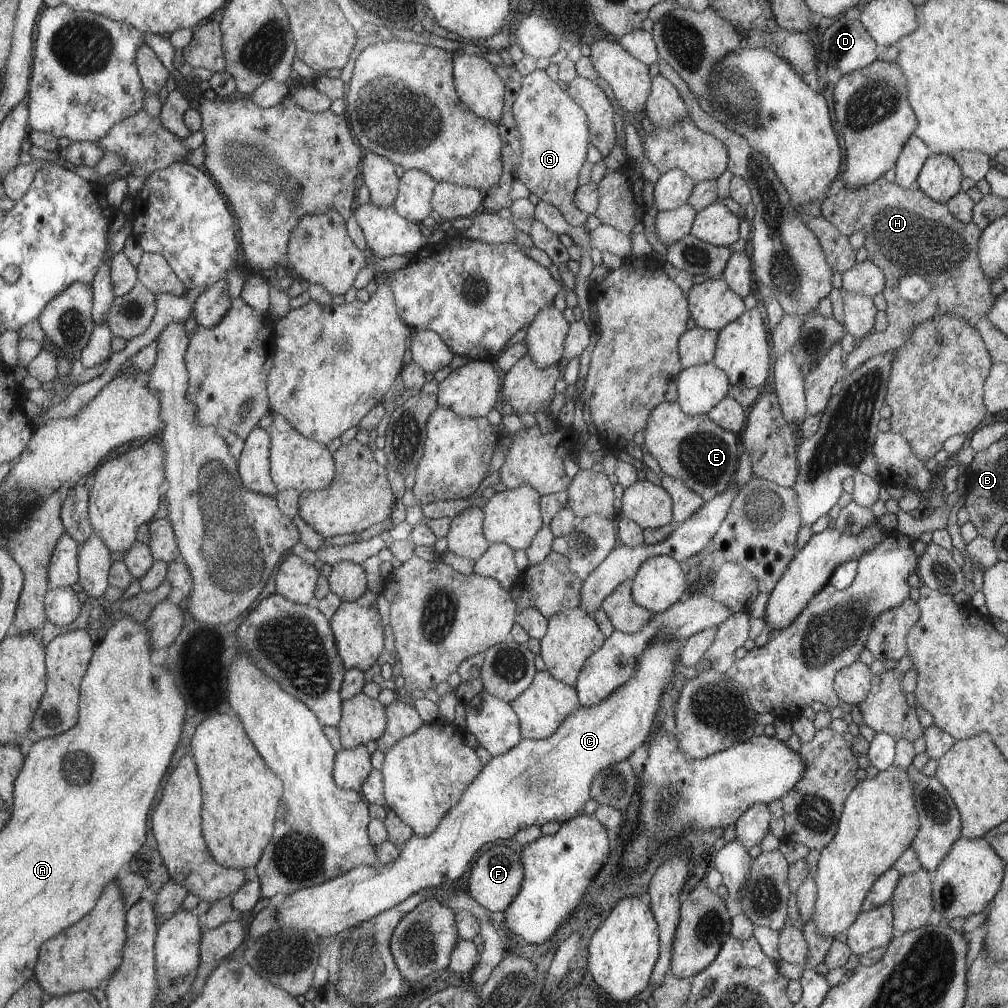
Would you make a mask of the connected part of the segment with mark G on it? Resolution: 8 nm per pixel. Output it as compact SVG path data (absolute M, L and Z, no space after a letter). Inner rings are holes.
M536 69L523 78L512 112L523 143L517 178L540 201L549 202L558 208L568 224L584 226L588 222L588 214L574 206L578 172L586 160L586 150L591 142L584 109L545 70Z

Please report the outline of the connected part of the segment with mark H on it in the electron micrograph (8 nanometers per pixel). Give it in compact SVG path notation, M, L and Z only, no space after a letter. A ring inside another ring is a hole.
M880 176L880 179L874 180L874 183L868 184L868 186L860 186L860 188L844 186L838 194L832 195L822 202L821 215L835 224L846 238L854 232L864 232L864 236L866 236L864 247L868 251L867 260L879 265L887 277L887 284L882 290L887 302L885 310L888 318L887 330L868 335L861 346L855 348L848 355L846 368L844 368L846 374L852 374L855 368L862 367L867 360L876 355L898 350L908 342L911 332L914 332L926 320L932 320L932 316L942 316L944 312L946 314L954 312L952 316L964 317L964 320L968 321L970 316L984 316L992 308L996 298L992 296L990 289L993 281L988 280L986 274L982 272L978 258L978 240L980 240L982 231L972 221L965 223L956 220L945 203L932 200L932 197L929 197L923 189L919 189L917 186L905 189L895 182L889 182L884 176ZM909 274L919 274L930 282L931 291L921 301L908 302L898 292L900 278Z

